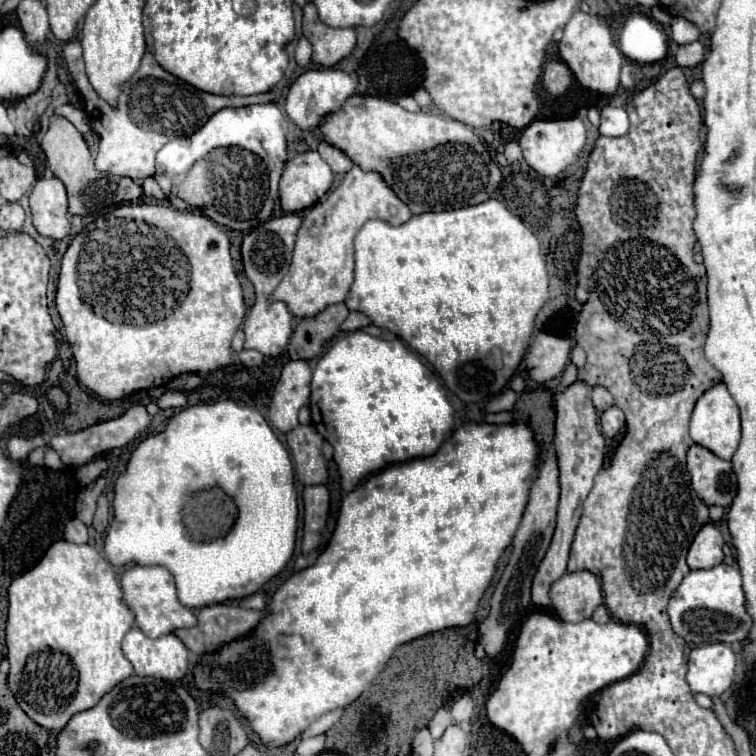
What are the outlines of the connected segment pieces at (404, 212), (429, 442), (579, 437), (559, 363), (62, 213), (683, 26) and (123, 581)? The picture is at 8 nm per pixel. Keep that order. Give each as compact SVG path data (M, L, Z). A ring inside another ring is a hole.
M354 164L340 184L304 216L290 270L274 290L272 300L286 302L290 312L298 318L316 316L328 304L344 302L354 280L354 236L364 222L380 218L396 226L410 220L410 216L412 212L402 200L398 200L398 196L394 196L394 190L382 180L382 176L378 176L378 172L364 172ZM312 228L318 230L316 236L310 234Z
M362 330L350 332L340 338L318 360L312 376L310 410L314 428L334 448L334 460L340 470L344 492L350 492L366 476L386 466L434 454L454 424L454 408L450 406L440 378L434 374L434 370L422 364L422 360L402 340L374 338Z
M576 380L570 384L564 392L556 394L556 434L554 434L554 450L558 456L558 466L560 466L560 506L558 506L558 522L556 522L556 532L550 542L550 548L546 556L542 558L534 580L532 580L532 602L536 606L550 606L550 596L548 590L552 582L556 582L562 574L566 574L566 564L568 564L568 554L570 554L570 544L574 538L574 530L578 526L578 520L582 516L582 504L592 490L594 476L602 468L604 462L604 452L606 452L606 442L602 432L598 430L598 414L594 410L594 404L590 400L592 388L584 380Z
M540 332L534 338L530 352L526 354L528 376L536 384L544 384L544 382L560 376L564 366L568 364L570 350L572 350L572 342L568 338Z
M38 176L30 192L30 210L32 222L40 234L56 240L70 234L66 188L56 176Z
M674 18L672 20L672 40L678 46L690 44L690 42L694 42L698 38L700 38L700 32L698 32L698 28L692 22L688 22L684 18Z
M128 566L120 578L122 600L126 600L128 608L134 612L138 628L146 632L146 636L164 636L178 628L190 628L196 624L196 616L190 608L182 606L176 598L174 578L162 566Z

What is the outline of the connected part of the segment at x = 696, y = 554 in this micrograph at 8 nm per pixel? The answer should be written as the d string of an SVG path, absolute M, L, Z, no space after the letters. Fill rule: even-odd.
M714 524L702 526L696 534L690 550L688 550L688 566L690 570L706 570L722 564L724 560L724 538ZM712 528L712 530L710 530Z

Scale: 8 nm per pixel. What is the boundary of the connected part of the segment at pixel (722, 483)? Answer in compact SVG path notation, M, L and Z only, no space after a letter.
M692 444L688 450L692 488L706 506L730 506L738 492L732 462L720 460L710 450Z

